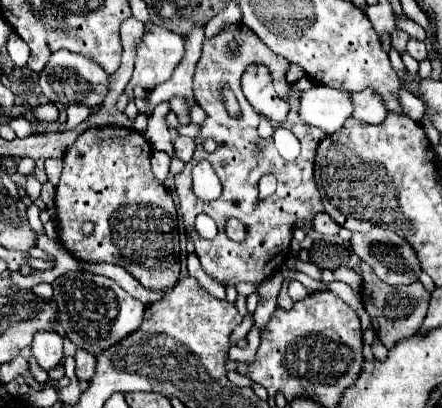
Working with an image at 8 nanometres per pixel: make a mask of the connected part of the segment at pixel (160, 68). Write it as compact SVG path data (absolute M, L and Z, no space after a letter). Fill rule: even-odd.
M146 26L146 32L144 32L144 38L142 42L138 44L138 56L136 56L136 66L134 66L134 76L131 77L130 82L125 88L125 92L130 99L134 98L133 89L135 86L140 88L156 88L160 84L164 84L166 80L172 78L174 70L178 68L178 64L182 62L184 58L184 52L186 52L186 44L184 44L184 38L180 34L174 34L162 26Z

